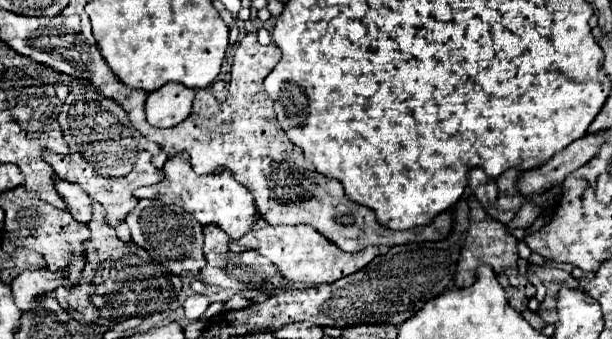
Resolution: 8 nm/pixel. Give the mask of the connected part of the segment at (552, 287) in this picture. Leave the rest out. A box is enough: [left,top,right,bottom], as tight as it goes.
[528,265,580,309]

